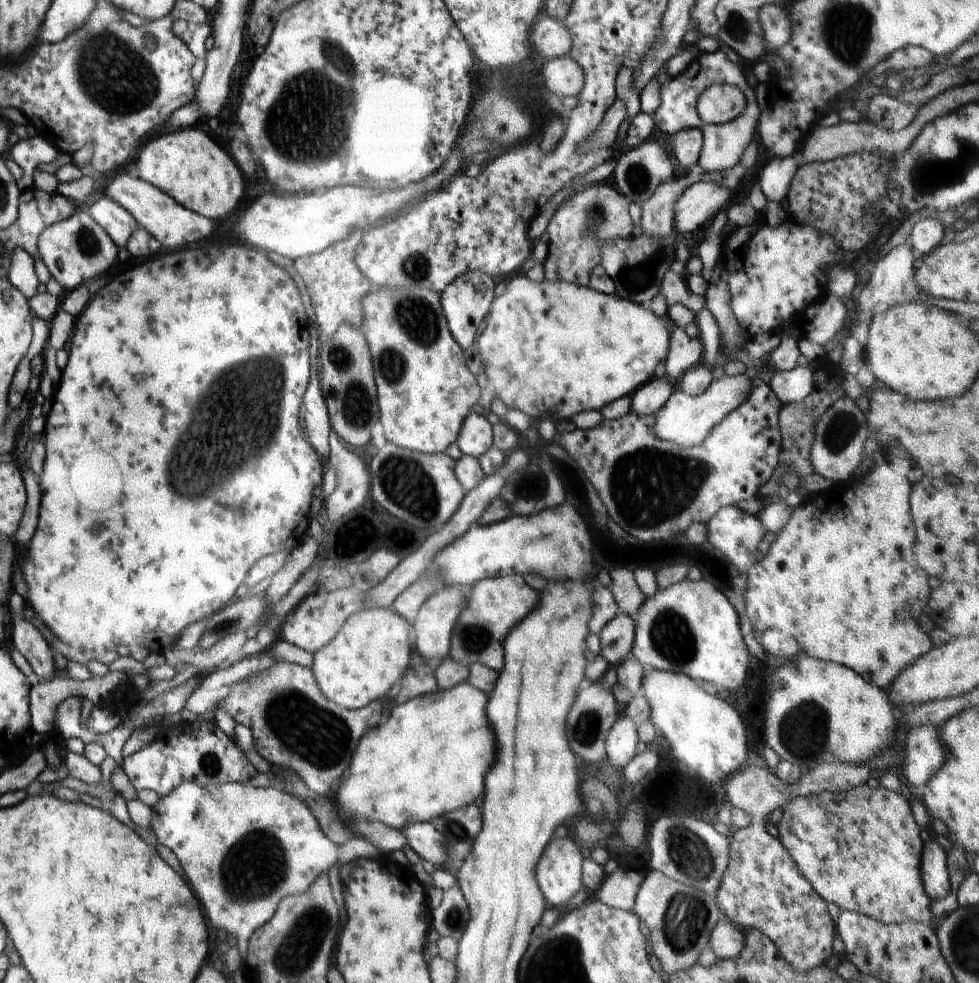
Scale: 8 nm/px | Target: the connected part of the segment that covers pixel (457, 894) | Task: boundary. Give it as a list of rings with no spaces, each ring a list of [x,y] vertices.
[[[455,885],[454,887],[451,886],[449,889],[445,889],[440,906],[431,911],[431,927],[436,929],[440,938],[450,937],[455,941],[459,941],[468,926],[469,920],[469,906],[462,894],[461,888]]]

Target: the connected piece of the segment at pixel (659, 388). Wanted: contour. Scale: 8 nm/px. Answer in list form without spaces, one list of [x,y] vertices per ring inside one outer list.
[[[668,377],[653,378],[644,383],[632,396],[631,412],[637,415],[658,413],[677,388],[678,379],[672,382]]]

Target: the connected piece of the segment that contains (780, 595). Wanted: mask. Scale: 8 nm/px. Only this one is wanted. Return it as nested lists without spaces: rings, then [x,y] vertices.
[[[884,458],[879,461],[875,471],[866,471],[861,477],[852,474],[848,480],[850,482],[844,481],[842,484],[835,482],[831,490],[807,494],[800,506],[792,508],[786,526],[778,533],[774,542],[771,542],[769,548],[765,548],[765,555],[758,559],[750,570],[746,592],[744,592],[746,612],[748,612],[748,618],[750,618],[750,624],[754,626],[754,630],[760,630],[760,626],[766,628],[766,624],[768,626],[776,624],[776,629],[788,637],[794,637],[801,651],[804,651],[809,657],[851,668],[865,681],[869,681],[870,684],[888,690],[895,676],[903,668],[908,667],[918,657],[925,655],[934,648],[929,634],[923,632],[919,627],[919,619],[922,614],[928,612],[927,604],[931,595],[931,588],[928,585],[928,574],[917,563],[913,551],[917,538],[909,501],[913,485],[907,476],[895,472],[891,464]]]

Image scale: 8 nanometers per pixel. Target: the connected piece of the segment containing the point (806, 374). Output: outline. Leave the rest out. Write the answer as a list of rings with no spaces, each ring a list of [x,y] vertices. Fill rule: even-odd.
[[[808,368],[774,373],[767,380],[782,404],[802,402],[812,392],[813,372]]]

